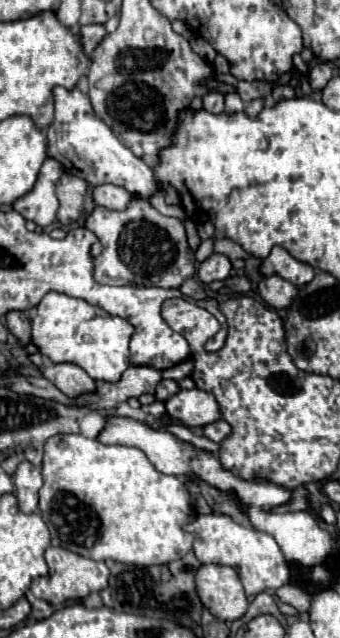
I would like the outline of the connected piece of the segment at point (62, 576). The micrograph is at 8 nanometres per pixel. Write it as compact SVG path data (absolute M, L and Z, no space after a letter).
M49 547L45 551L45 561L49 565L49 575L33 579L31 583L31 593L35 597L41 597L45 601L49 601L51 605L59 607L65 601L79 601L83 597L87 597L91 591L101 591L107 587L107 579L109 579L109 569L105 563L81 557L73 551L67 551L63 547Z

